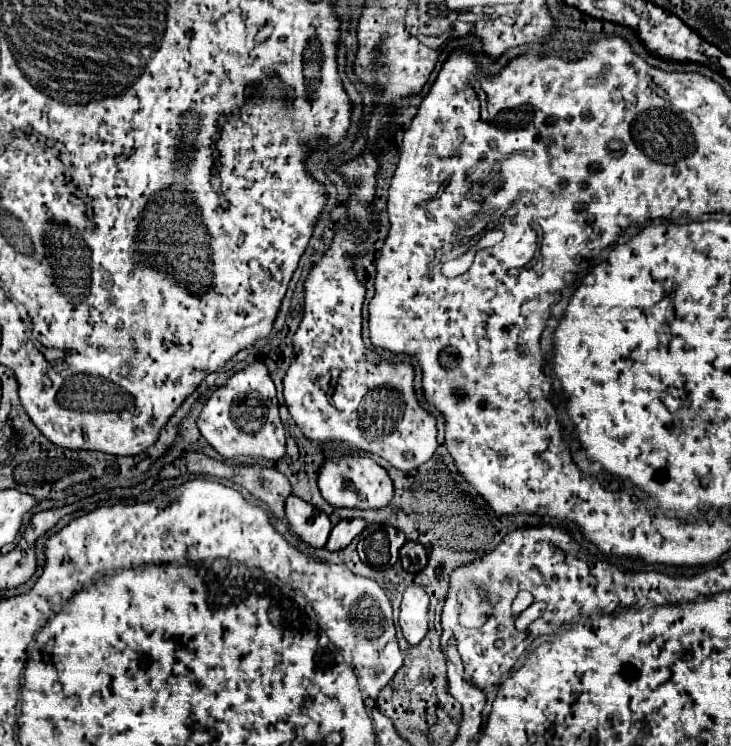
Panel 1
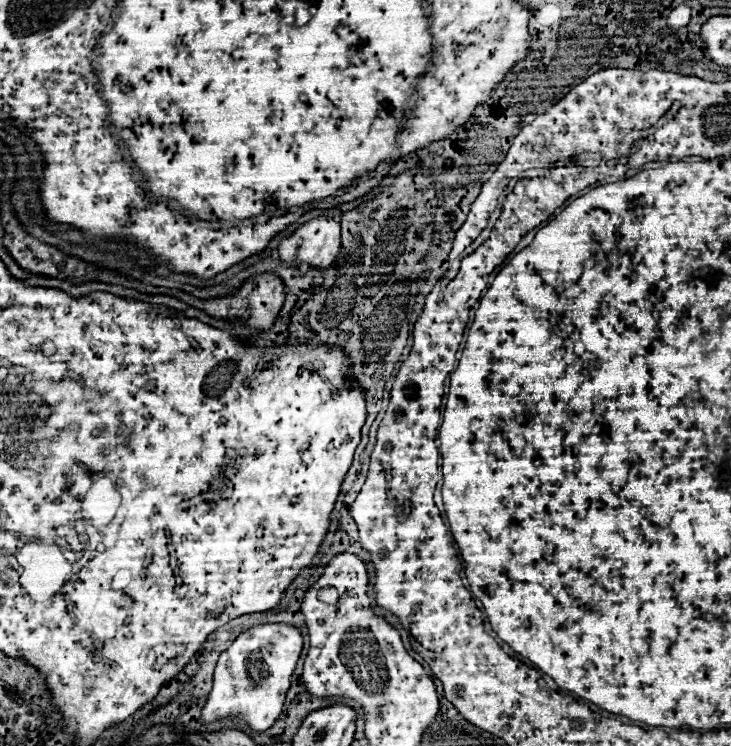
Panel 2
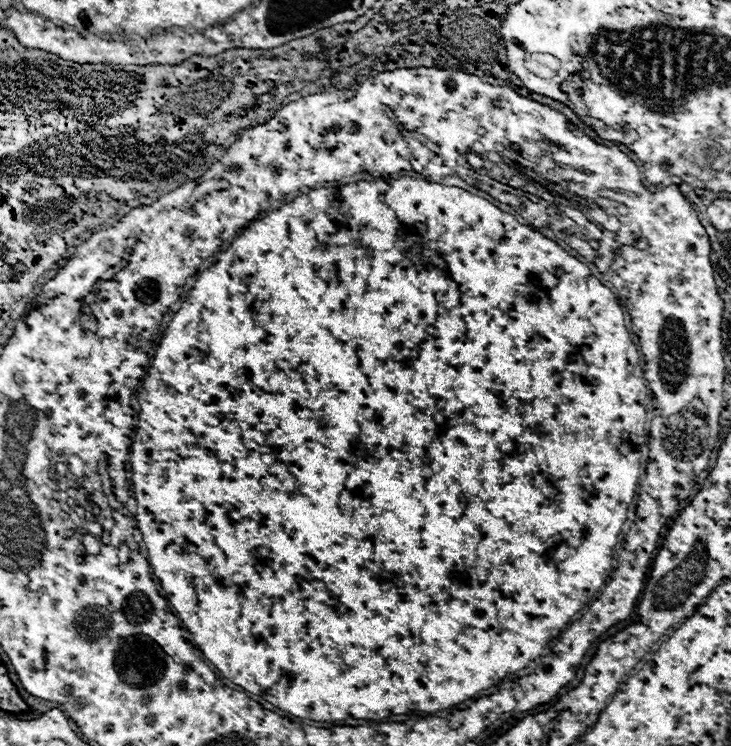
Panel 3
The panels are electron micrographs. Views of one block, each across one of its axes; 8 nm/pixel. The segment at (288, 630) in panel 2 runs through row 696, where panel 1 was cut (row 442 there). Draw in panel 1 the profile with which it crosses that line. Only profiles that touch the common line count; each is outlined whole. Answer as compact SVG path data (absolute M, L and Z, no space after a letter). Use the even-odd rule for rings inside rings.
M254 362L230 376L230 380L206 400L196 424L206 442L224 458L258 456L276 462L286 450L284 426L278 416L276 388L264 362Z

